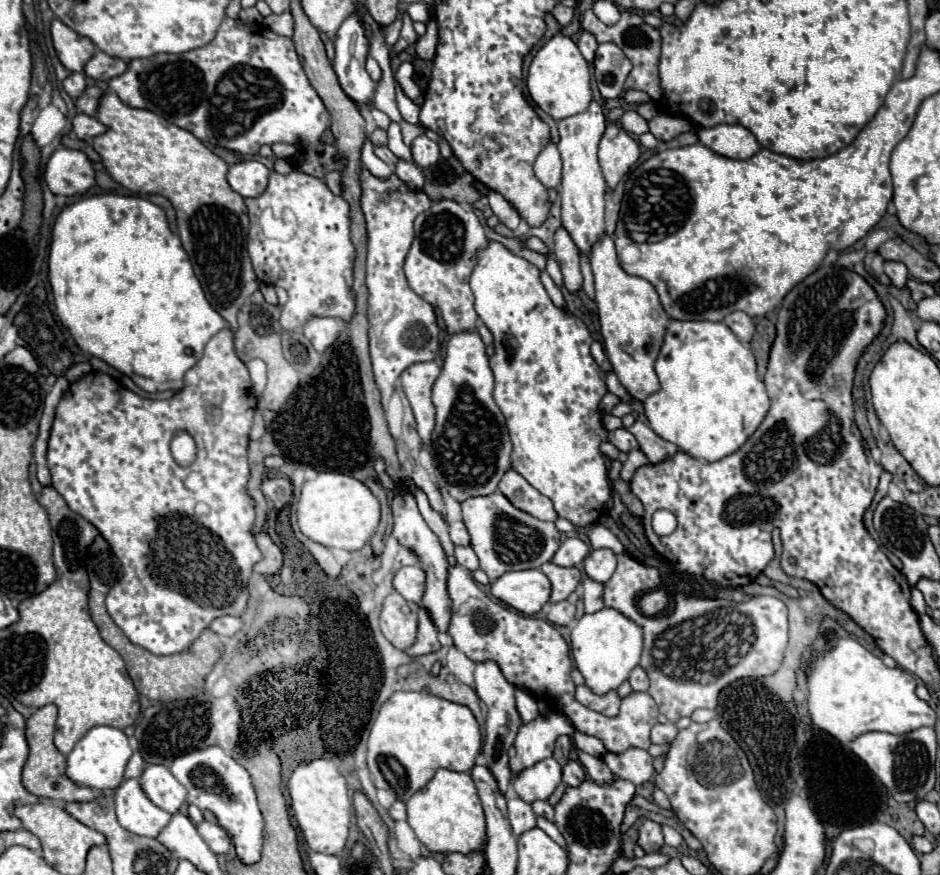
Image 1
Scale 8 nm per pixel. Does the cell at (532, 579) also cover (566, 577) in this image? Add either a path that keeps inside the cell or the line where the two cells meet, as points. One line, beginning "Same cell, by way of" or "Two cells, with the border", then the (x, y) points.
Two cells, with the border (540, 569), (541, 572), (543, 572), (543, 574), (547, 576), (547, 578), (551, 581), (552, 584), (552, 592), (549, 604)

